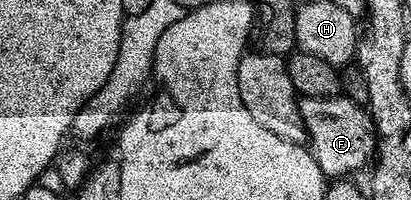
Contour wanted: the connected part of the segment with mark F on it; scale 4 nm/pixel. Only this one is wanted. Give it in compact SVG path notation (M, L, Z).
M302 98L298 111L304 120L308 139L308 149L314 155L316 164L320 164L327 179L350 176L353 170L369 163L376 154L376 135L374 119L370 117L365 105L357 106L350 98Z

